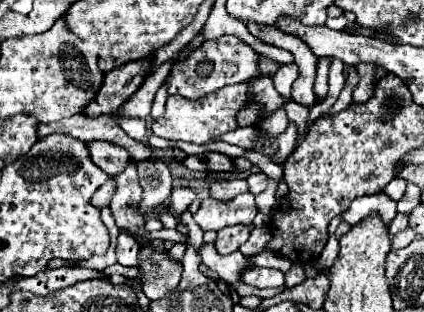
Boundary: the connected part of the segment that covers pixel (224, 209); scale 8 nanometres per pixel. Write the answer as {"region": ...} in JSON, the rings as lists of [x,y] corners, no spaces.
{"region":[[[243,193],[231,201],[219,201],[219,199],[207,197],[193,217],[203,231],[205,229],[219,231],[223,227],[237,225],[237,223],[251,225],[257,213],[259,209],[255,205],[255,197],[251,193]]]}

